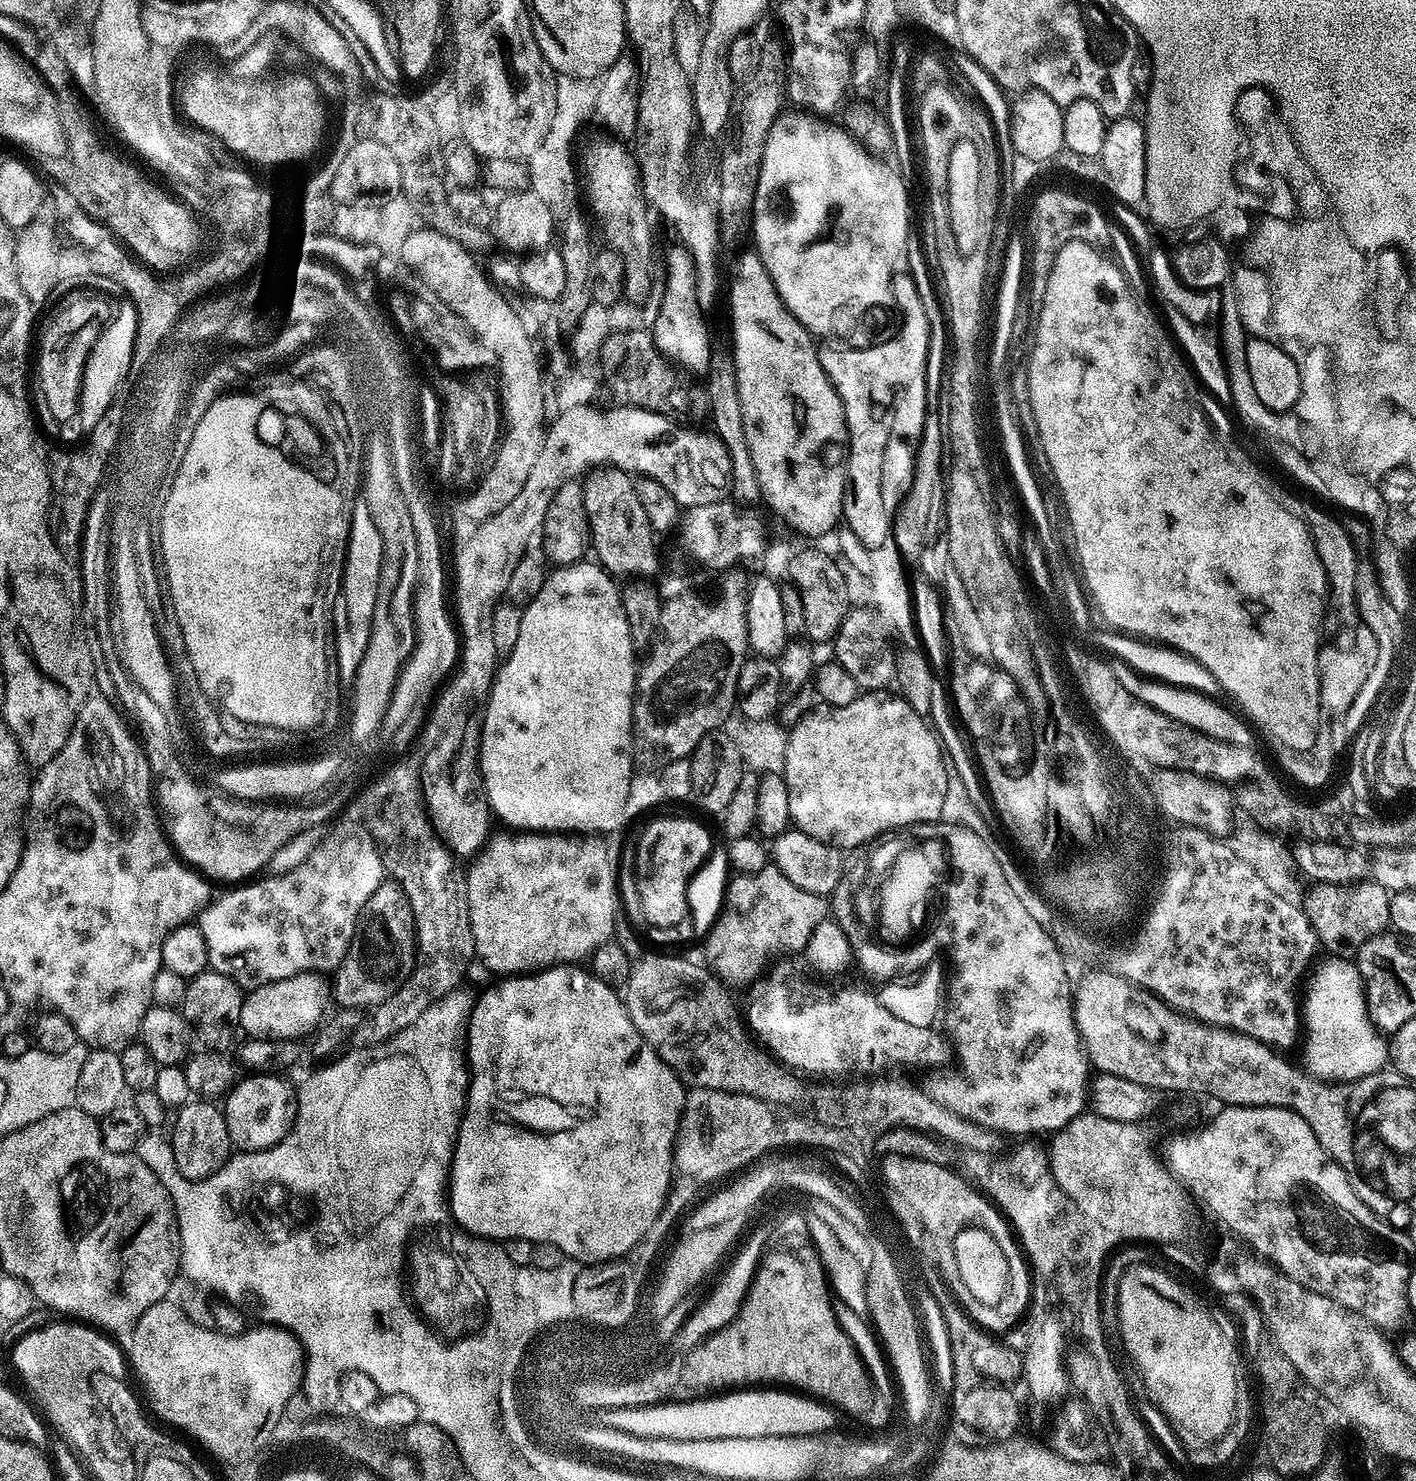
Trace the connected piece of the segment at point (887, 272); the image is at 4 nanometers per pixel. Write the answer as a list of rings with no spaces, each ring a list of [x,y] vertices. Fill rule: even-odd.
[[[804,110],[789,111],[782,114],[770,126],[770,134],[766,138],[766,150],[762,154],[762,170],[758,174],[758,190],[756,201],[752,211],[751,237],[755,240],[754,250],[762,258],[762,266],[766,266],[766,274],[774,278],[774,286],[782,298],[782,302],[802,322],[806,331],[813,337],[824,342],[839,342],[849,348],[869,348],[875,344],[886,342],[894,334],[894,320],[892,324],[892,312],[894,316],[894,301],[892,298],[892,278],[897,271],[896,259],[904,252],[908,244],[908,188],[901,173],[895,167],[883,164],[879,155],[873,154],[869,149],[839,123],[827,124],[827,119],[816,114],[809,114]]]

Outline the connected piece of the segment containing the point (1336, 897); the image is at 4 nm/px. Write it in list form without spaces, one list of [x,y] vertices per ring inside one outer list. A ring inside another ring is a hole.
[[[1373,880],[1351,884],[1313,883],[1305,900],[1304,913],[1316,934],[1319,945],[1334,956],[1352,956],[1370,937],[1383,933],[1389,927],[1391,893]]]

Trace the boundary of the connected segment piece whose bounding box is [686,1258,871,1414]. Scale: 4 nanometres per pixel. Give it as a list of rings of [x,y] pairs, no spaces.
[[[780,1258],[770,1272],[754,1280],[752,1300],[746,1301],[738,1313],[735,1323],[721,1332],[715,1340],[705,1345],[698,1344],[692,1349],[686,1370],[686,1379],[699,1384],[729,1382],[734,1388],[747,1389],[749,1386],[787,1386],[815,1398],[841,1413],[861,1414],[870,1405],[866,1389],[868,1371],[853,1349],[850,1338],[840,1330],[836,1316],[830,1310],[830,1300],[819,1300],[810,1286],[813,1282],[803,1278],[800,1267]]]

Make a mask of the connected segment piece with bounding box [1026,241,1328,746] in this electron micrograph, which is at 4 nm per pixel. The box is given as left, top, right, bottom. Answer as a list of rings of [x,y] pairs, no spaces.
[[[1080,241],[1062,245],[1056,252],[1052,260],[1053,269],[1039,297],[1040,317],[1036,320],[1036,341],[1032,344],[1032,357],[1026,360],[1030,406],[1033,408],[1042,450],[1045,451],[1060,487],[1069,526],[1076,539],[1079,571],[1090,593],[1091,603],[1096,612],[1098,610],[1104,615],[1108,623],[1105,625],[1125,634],[1135,634],[1159,642],[1197,660],[1214,677],[1217,685],[1221,689],[1225,688],[1240,703],[1241,713],[1252,712],[1254,721],[1259,725],[1269,724],[1272,732],[1280,732],[1281,740],[1296,740],[1296,746],[1304,746],[1304,732],[1312,732],[1312,676],[1318,676],[1318,654],[1328,598],[1328,579],[1312,535],[1295,511],[1284,512],[1281,508],[1270,506],[1264,492],[1254,490],[1239,474],[1234,474],[1231,466],[1226,466],[1219,453],[1221,441],[1208,435],[1208,428],[1204,428],[1210,421],[1209,417],[1192,405],[1180,381],[1180,372],[1171,354],[1164,349],[1165,329],[1160,329],[1140,309],[1132,293],[1133,289],[1121,283],[1114,269],[1107,268],[1104,260],[1098,259],[1096,254],[1093,245]]]

